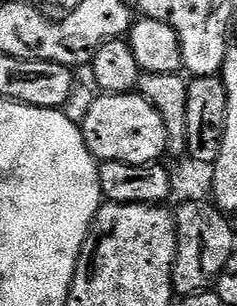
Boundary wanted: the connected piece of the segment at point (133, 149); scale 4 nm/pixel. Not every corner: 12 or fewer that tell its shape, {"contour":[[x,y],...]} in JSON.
{"contour":[[139,91],[100,95],[82,120],[97,162],[150,165],[166,119]]}

